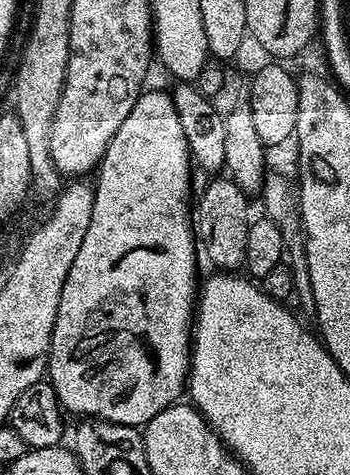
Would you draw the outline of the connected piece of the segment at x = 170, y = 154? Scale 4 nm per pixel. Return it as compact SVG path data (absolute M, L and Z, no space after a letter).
M149 90L139 94L136 104L132 104L132 112L128 112L124 124L120 124L116 136L112 136L112 140L106 145L106 154L97 167L96 174L99 174L99 178L94 186L92 220L88 224L88 232L84 235L84 244L80 244L80 252L76 252L76 260L72 260L72 268L66 277L48 351L48 381L54 388L59 407L67 415L80 414L78 416L106 419L137 428L145 427L161 410L175 405L181 399L178 397L181 394L183 397L187 389L192 353L192 323L196 317L196 299L200 294L200 250L196 245L196 230L192 225L192 198L190 202L190 144L186 139L173 97L167 91L165 94L162 90Z

